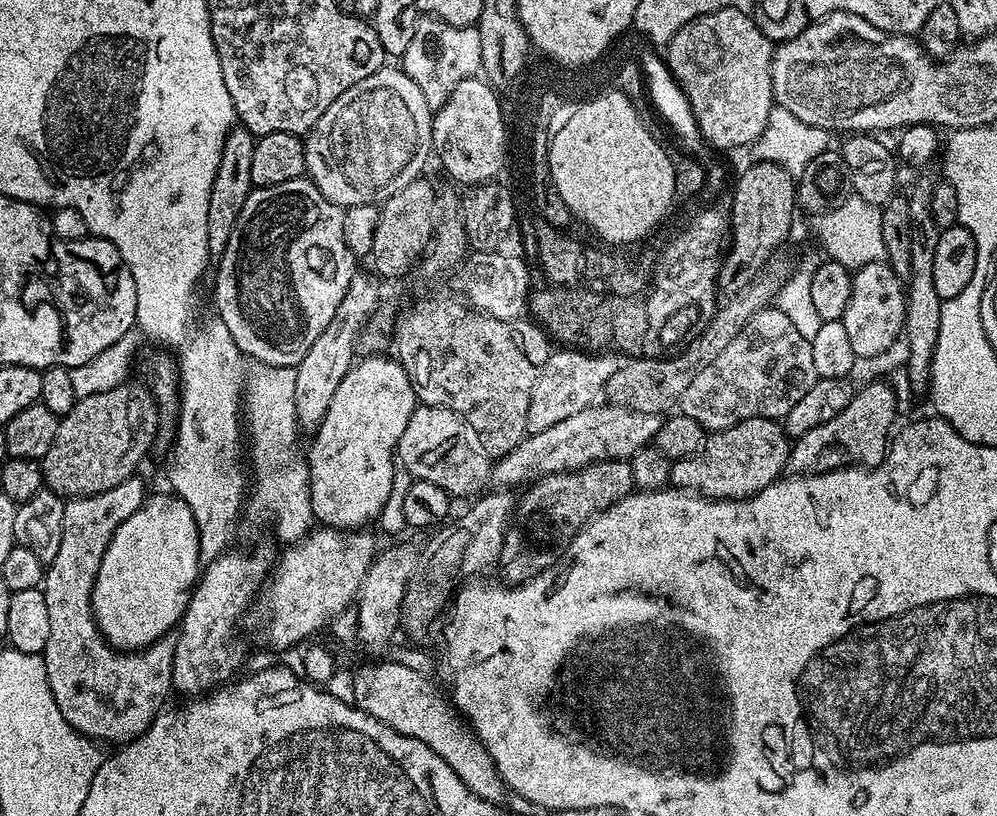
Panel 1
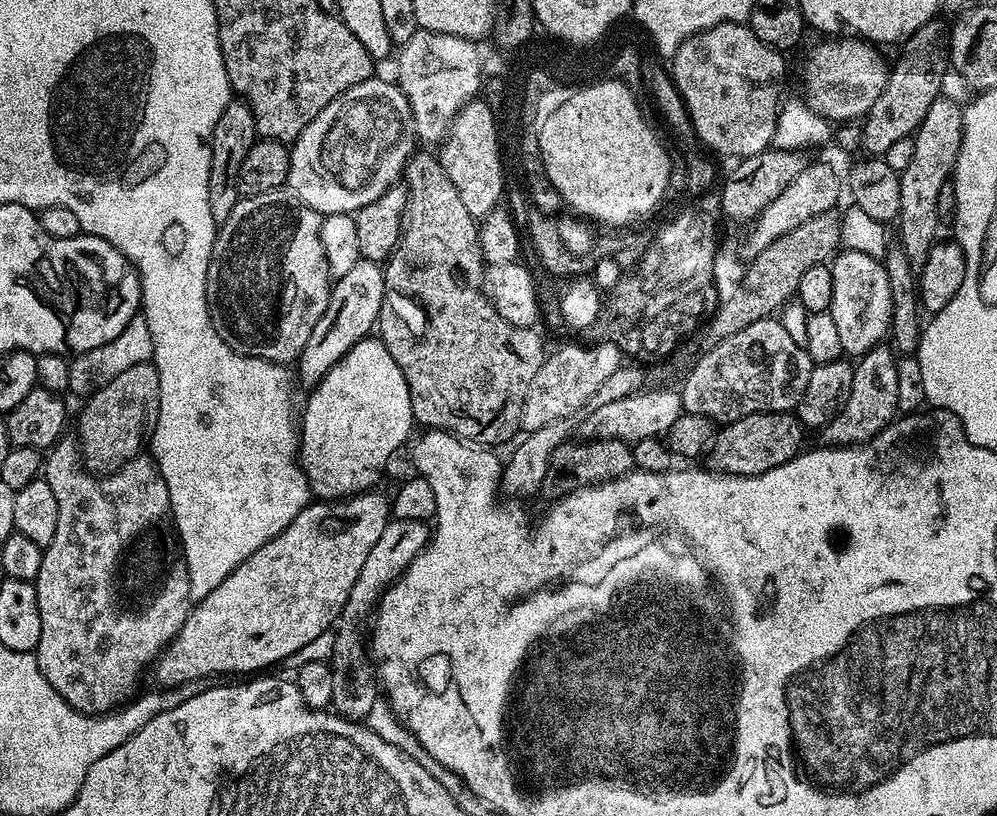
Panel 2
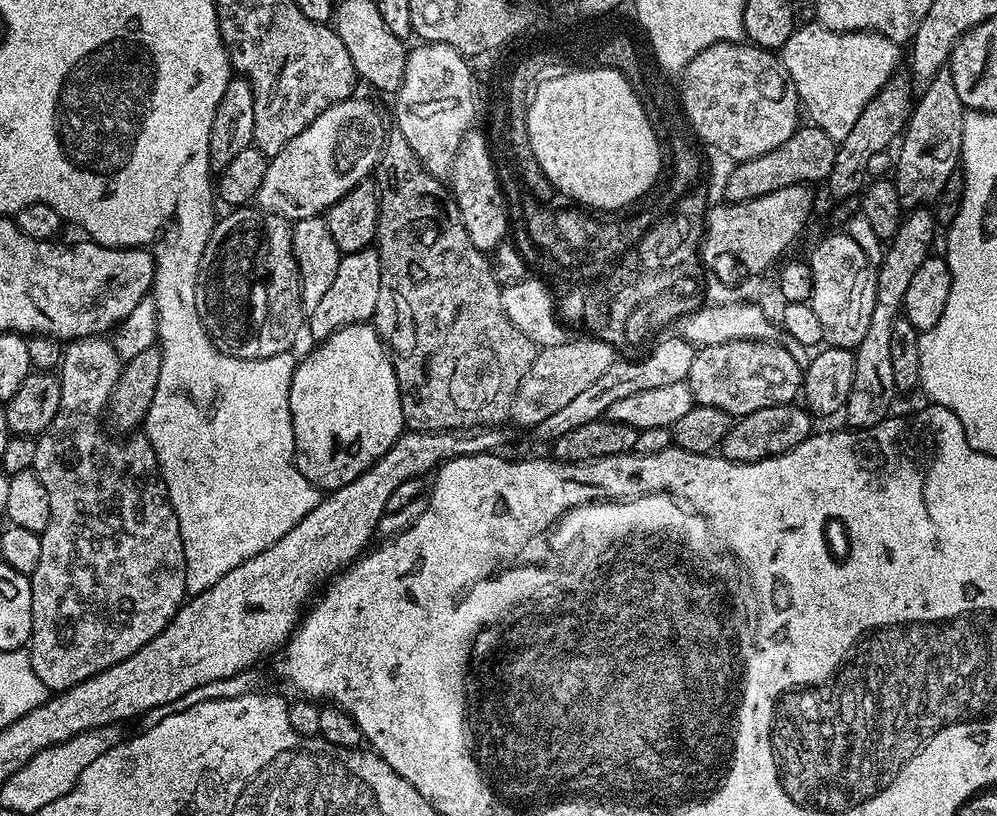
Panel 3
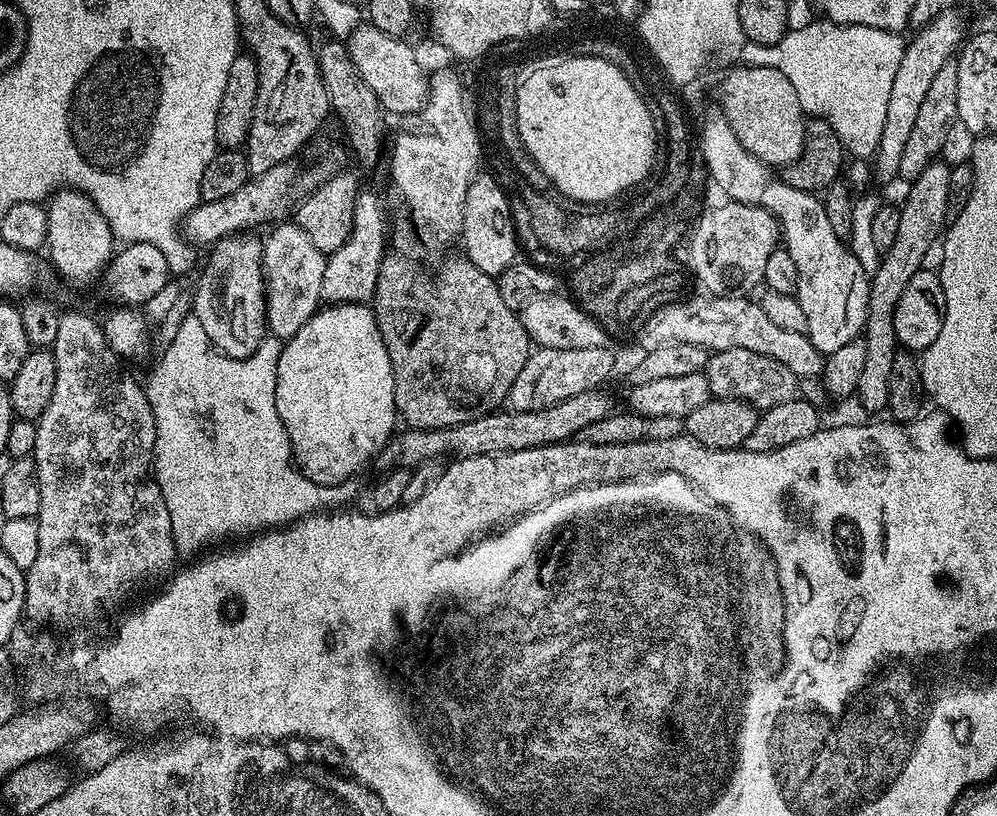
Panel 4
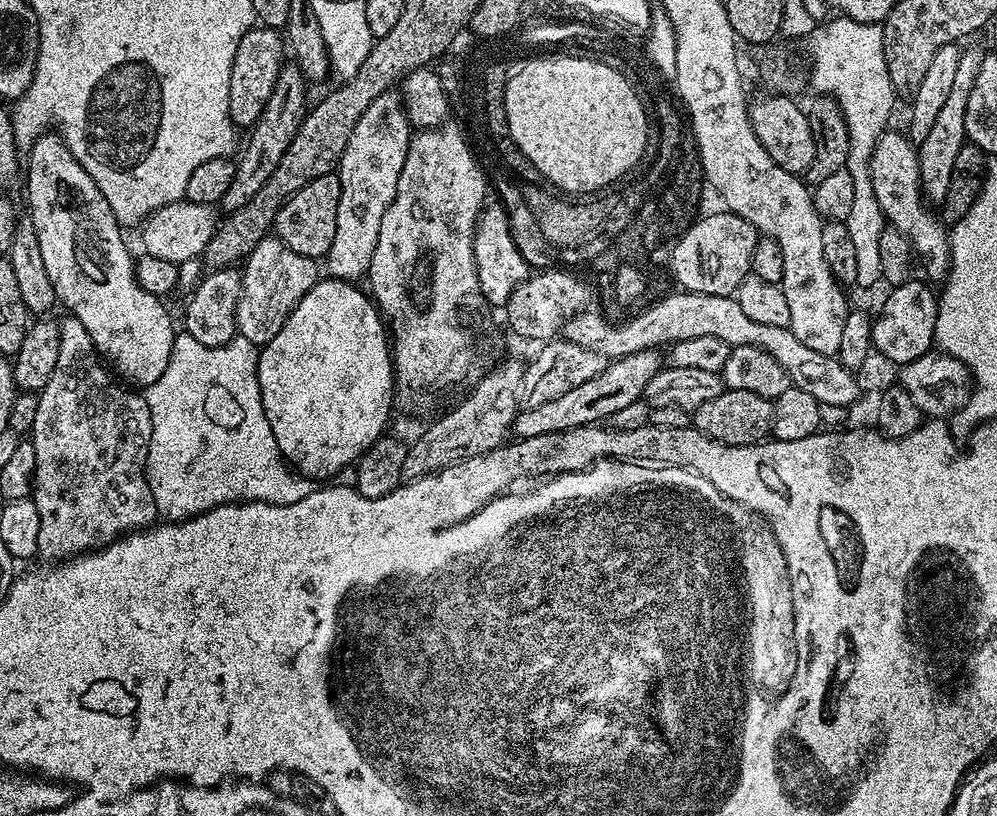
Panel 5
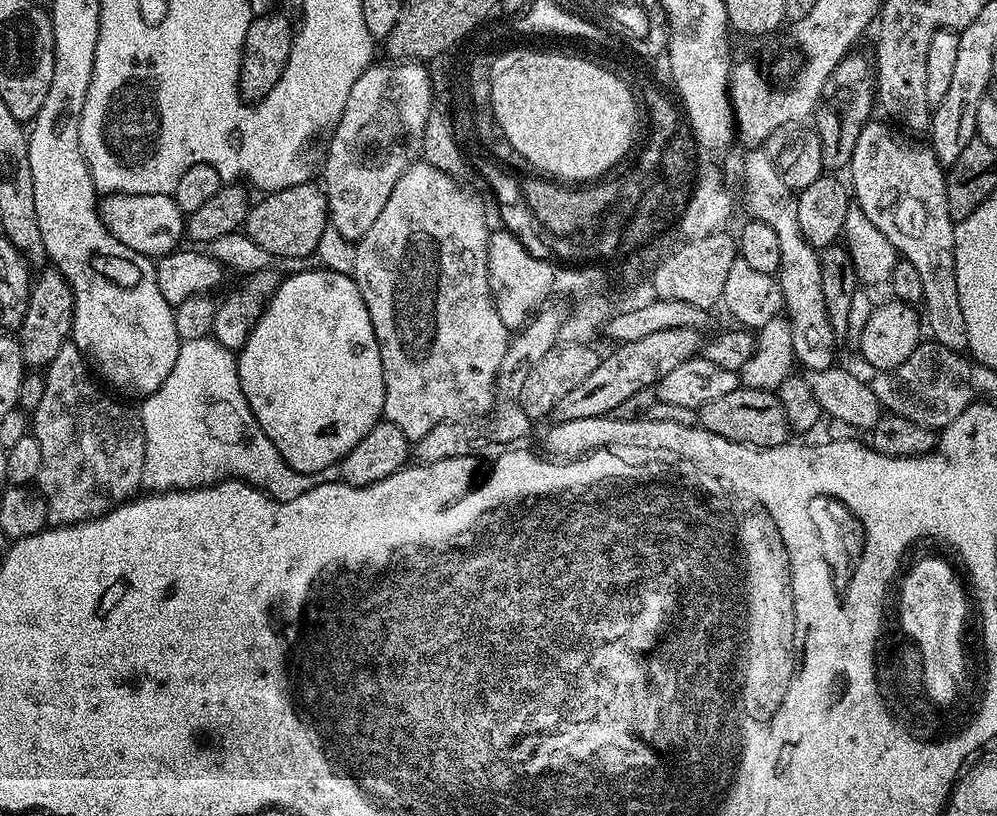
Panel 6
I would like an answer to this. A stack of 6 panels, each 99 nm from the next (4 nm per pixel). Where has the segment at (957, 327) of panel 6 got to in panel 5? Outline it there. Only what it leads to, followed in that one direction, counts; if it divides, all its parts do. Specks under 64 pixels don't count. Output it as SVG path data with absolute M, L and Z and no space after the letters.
M885 130L877 138L873 161L870 164L874 195L884 211L885 221L891 227L898 229L912 245L912 251L918 257L919 267L920 264L924 267L923 275L929 281L944 282L947 281L948 270L954 263L954 248L950 243L950 232L942 223L941 217L931 212L933 209L929 201L924 199L924 192L920 189L917 145L903 131L900 132Z

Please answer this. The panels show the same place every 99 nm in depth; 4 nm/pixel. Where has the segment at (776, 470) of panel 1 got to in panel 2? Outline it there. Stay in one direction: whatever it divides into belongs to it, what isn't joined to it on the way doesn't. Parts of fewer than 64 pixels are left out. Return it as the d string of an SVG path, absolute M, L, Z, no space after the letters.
M792 412L746 414L723 425L717 431L706 460L709 460L707 463L715 471L725 472L727 476L757 476L766 470L774 470L774 466L782 466L800 455L805 447L804 435L804 425L800 423L799 416Z

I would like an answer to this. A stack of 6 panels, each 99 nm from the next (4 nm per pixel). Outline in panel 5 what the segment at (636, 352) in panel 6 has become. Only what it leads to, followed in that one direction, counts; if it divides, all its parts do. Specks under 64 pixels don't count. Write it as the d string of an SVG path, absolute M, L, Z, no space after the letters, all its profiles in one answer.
M647 348L638 354L624 356L620 360L609 362L602 374L582 382L582 386L574 386L567 394L553 398L550 402L542 402L542 406L521 408L516 413L514 432L521 440L539 438L542 434L558 434L562 430L574 430L578 426L590 426L607 422L610 414L623 410L629 402L641 399L646 385L662 366L662 356L657 349Z

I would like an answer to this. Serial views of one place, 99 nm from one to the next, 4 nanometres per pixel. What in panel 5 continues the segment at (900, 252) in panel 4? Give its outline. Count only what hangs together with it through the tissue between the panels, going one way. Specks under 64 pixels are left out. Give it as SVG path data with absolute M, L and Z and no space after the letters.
M965 47L961 51L950 98L946 98L946 103L938 113L938 119L935 120L930 134L926 134L926 138L918 144L920 189L924 192L924 199L936 206L943 205L946 190L950 186L950 174L954 171L954 162L958 158L958 150L962 150L966 142L966 102L970 98L970 90L974 90L974 78L978 78L981 59L981 53L976 53L972 48Z

